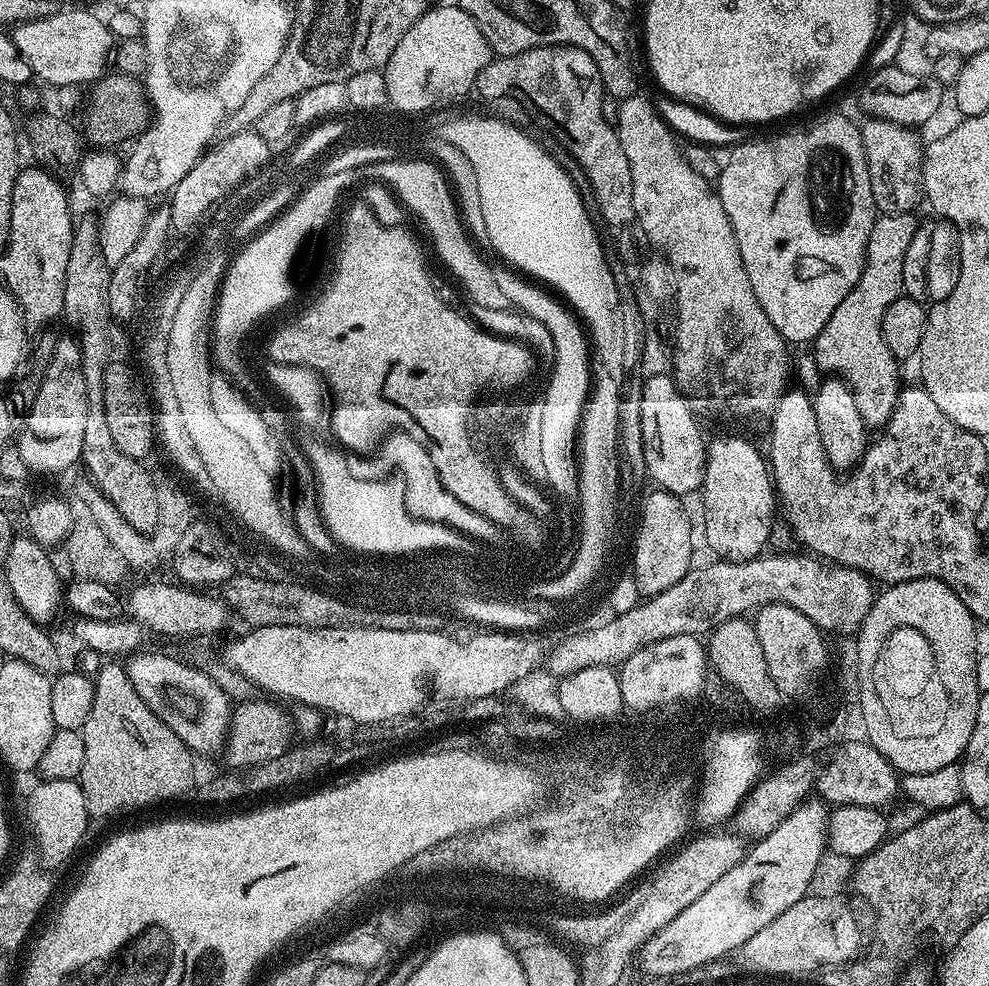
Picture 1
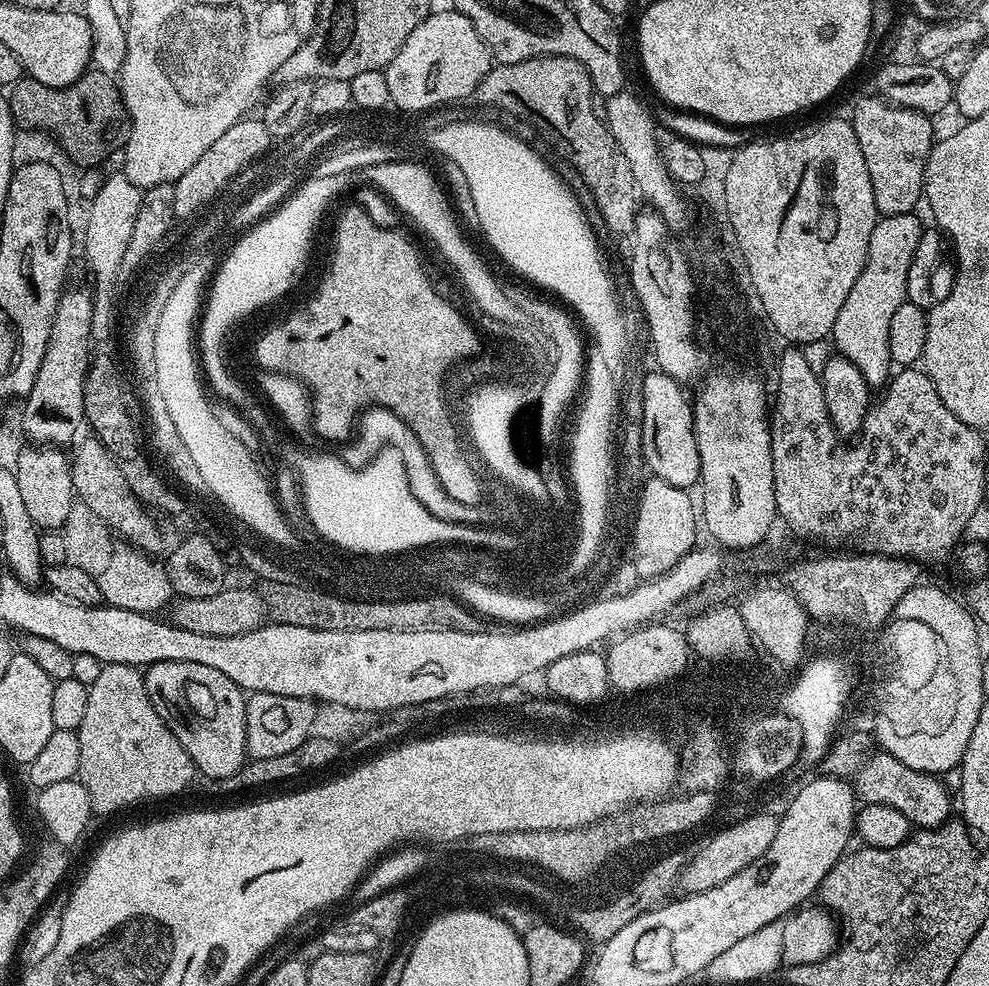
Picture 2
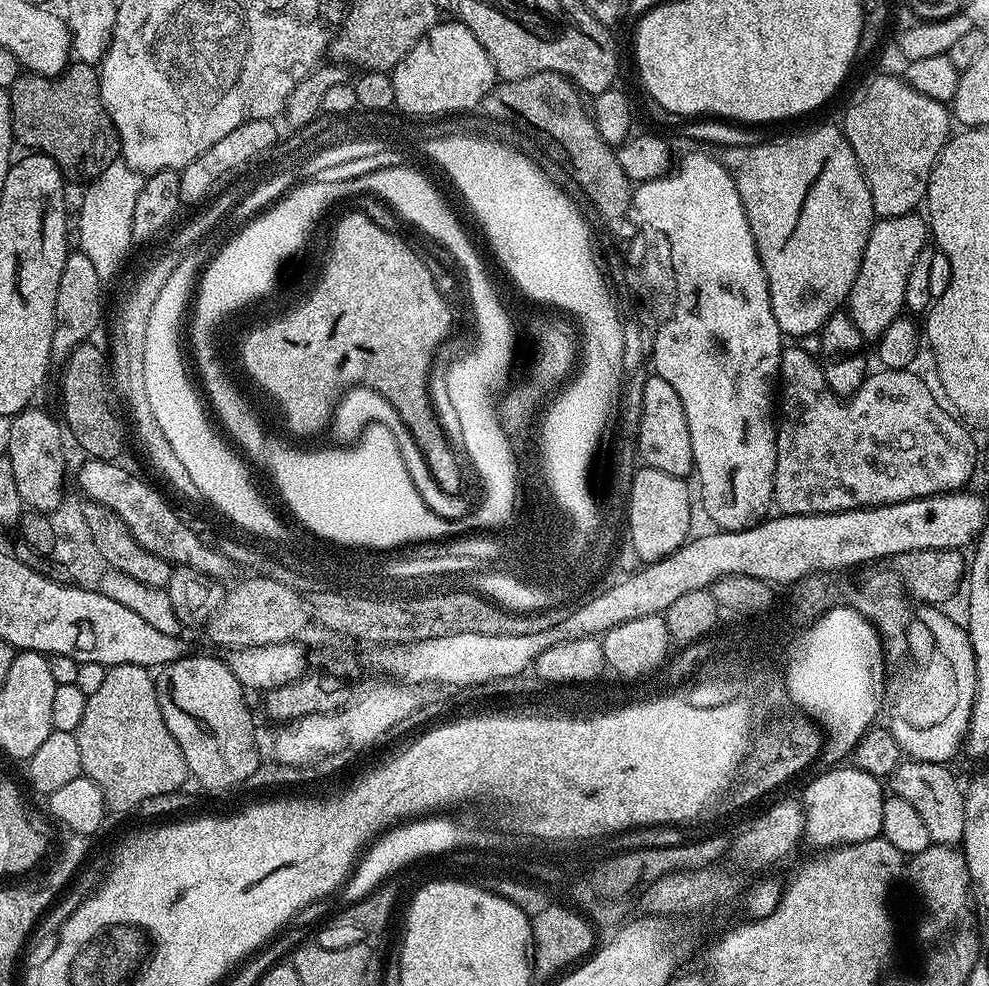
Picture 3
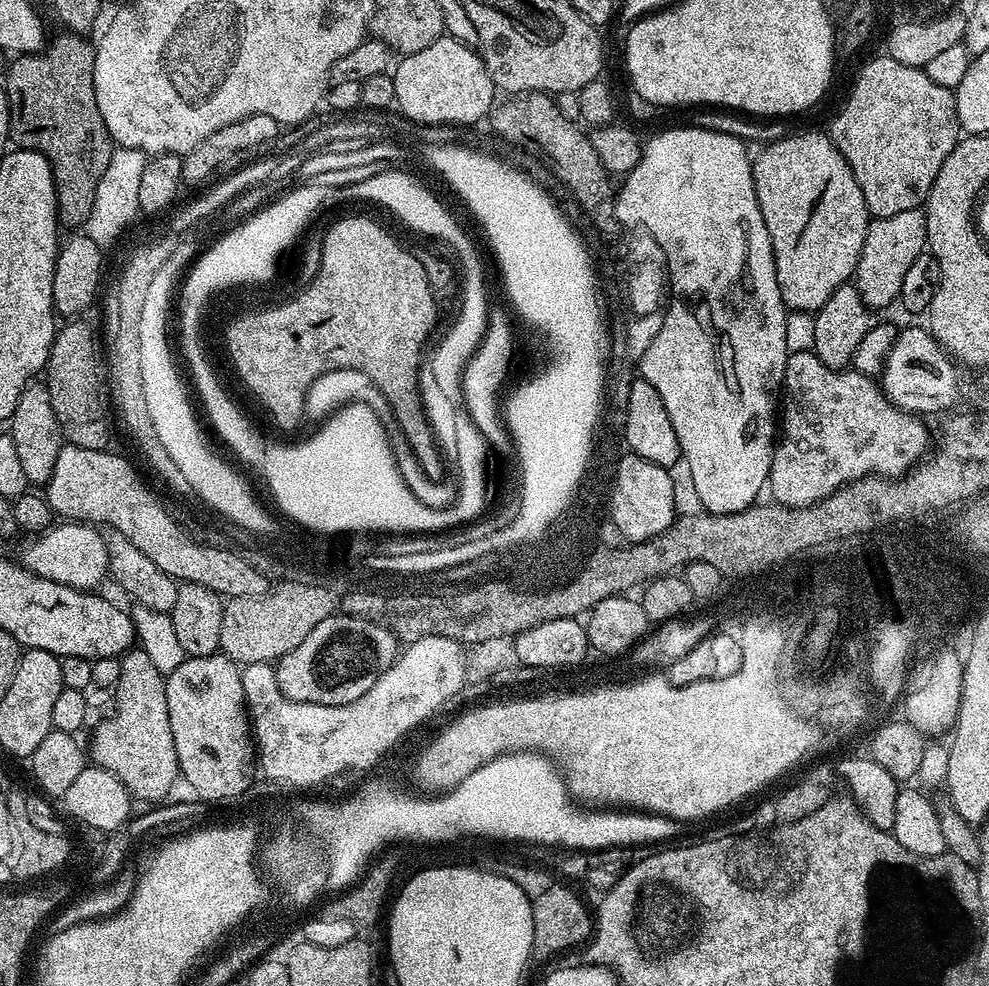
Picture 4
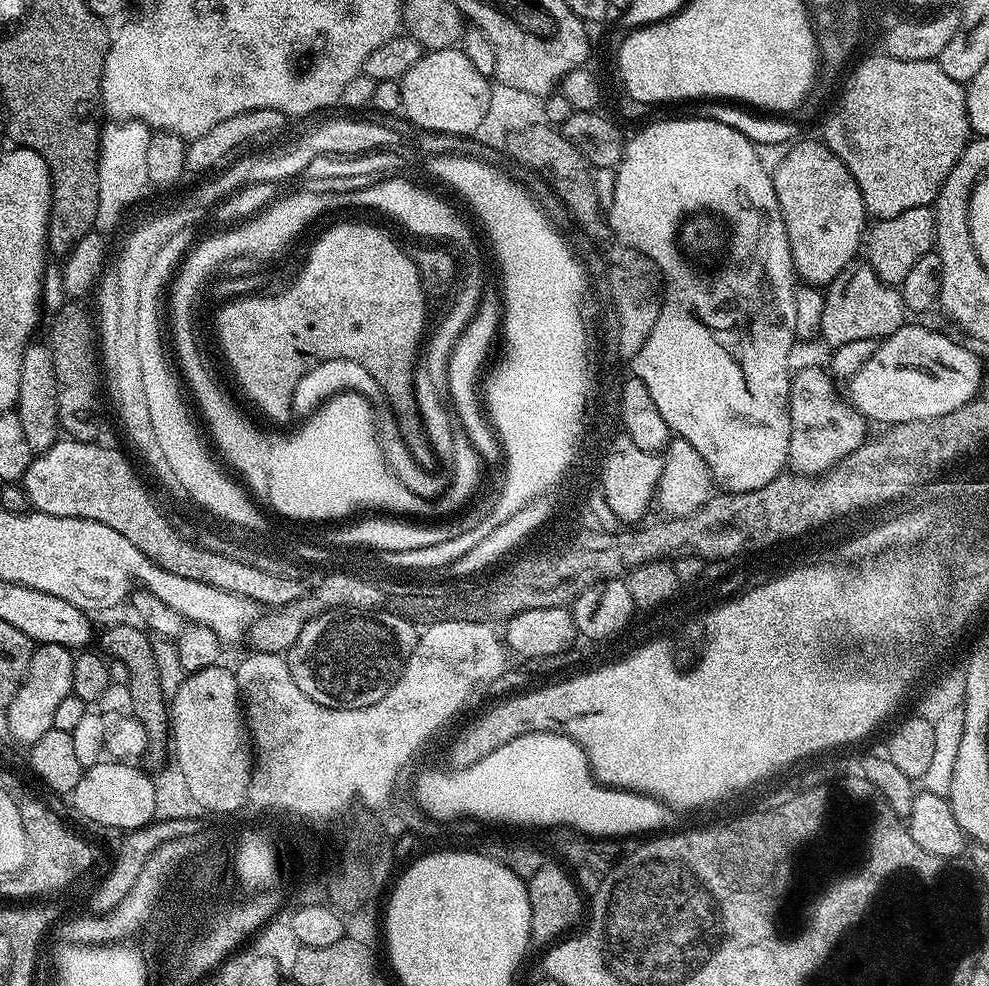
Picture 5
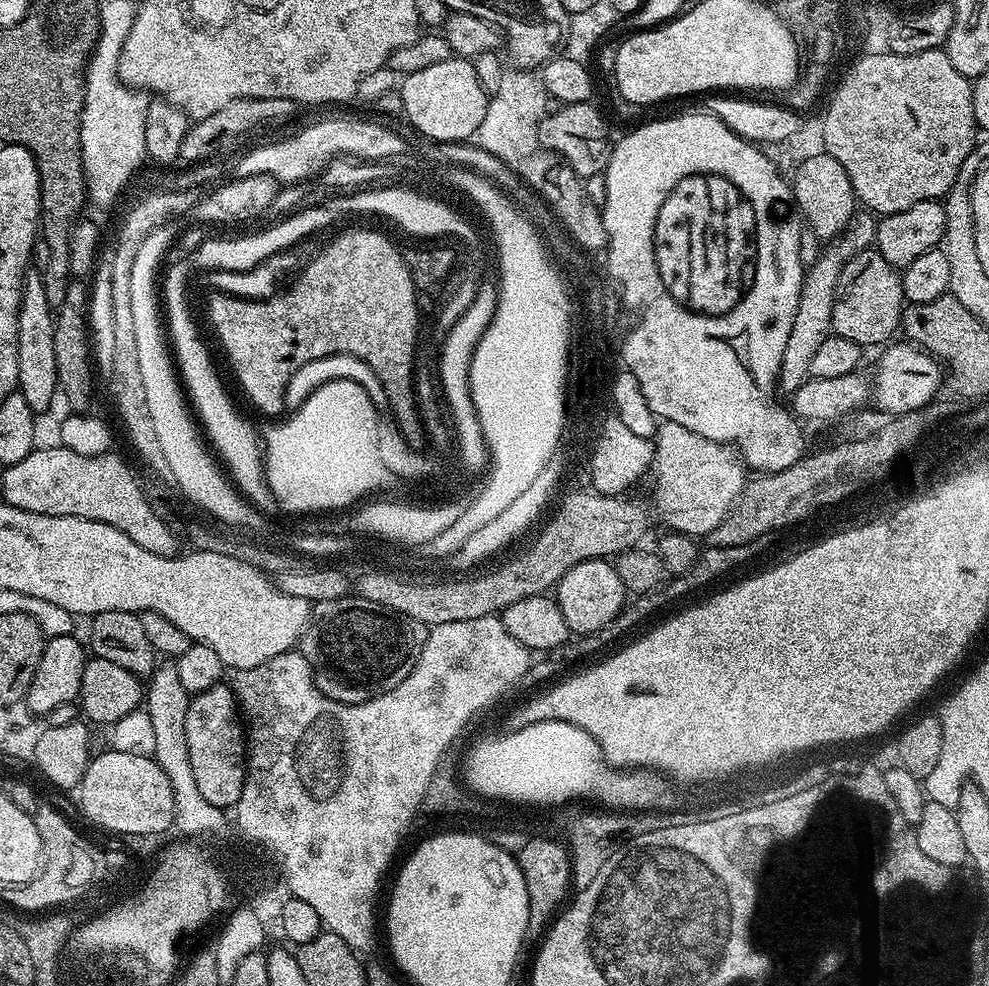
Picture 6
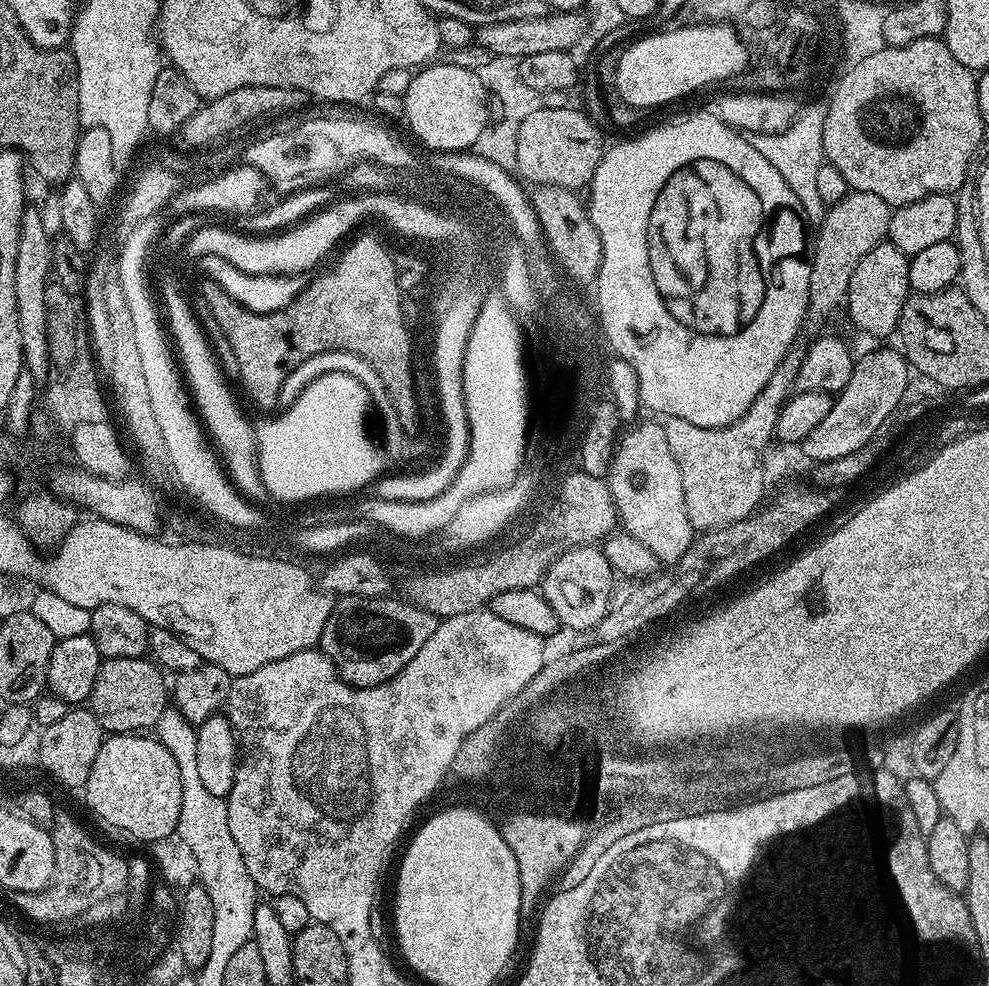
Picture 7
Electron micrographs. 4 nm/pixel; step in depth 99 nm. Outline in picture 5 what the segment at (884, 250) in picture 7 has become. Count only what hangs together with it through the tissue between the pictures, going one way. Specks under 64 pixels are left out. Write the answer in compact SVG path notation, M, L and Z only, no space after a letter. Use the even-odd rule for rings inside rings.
M857 258L847 264L838 278L828 283L823 295L818 336L828 343L829 349L843 346L845 342L858 342L862 338L879 342L906 323L906 309L899 287L882 282L867 259Z

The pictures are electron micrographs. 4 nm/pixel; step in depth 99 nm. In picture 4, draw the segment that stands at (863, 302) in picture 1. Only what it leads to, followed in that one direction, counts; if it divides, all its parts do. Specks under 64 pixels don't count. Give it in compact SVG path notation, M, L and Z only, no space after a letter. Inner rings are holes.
M919 208L890 214L890 218L869 219L866 242L862 242L862 254L854 277L856 289L868 308L888 308L899 301L902 282L910 271L910 265L914 263L914 258L926 251L929 227L929 217Z

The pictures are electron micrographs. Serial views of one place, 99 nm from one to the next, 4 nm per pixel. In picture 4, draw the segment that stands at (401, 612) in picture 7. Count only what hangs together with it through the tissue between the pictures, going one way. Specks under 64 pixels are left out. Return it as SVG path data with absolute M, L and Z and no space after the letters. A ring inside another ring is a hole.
M333 614L318 622L318 626L314 626L314 630L310 630L290 654L275 661L278 690L294 702L346 706L362 698L362 694L366 694L380 675L396 662L396 644L396 633L386 626L361 616Z

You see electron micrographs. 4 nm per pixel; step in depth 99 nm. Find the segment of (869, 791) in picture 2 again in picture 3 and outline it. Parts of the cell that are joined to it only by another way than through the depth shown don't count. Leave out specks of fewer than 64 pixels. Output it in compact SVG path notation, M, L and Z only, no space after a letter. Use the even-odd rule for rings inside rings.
M905 759L890 777L891 795L906 798L914 810L922 816L922 823L926 826L926 834L930 834L932 844L956 846L963 841L966 830L964 793L962 784L956 781L956 776L947 763L935 764L913 759Z

